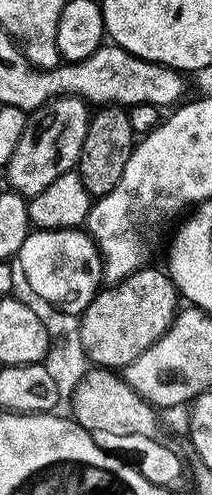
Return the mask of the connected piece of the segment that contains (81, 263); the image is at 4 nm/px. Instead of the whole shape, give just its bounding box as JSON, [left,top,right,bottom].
[18,228,103,315]

